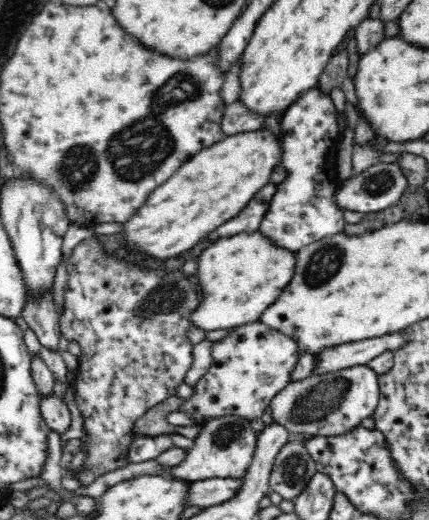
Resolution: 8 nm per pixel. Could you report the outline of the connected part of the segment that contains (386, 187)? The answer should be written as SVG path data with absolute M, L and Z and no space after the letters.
M376 161L357 179L350 180L348 183L341 181L335 197L339 207L345 210L362 211L366 214L393 207L404 195L407 188L407 176L404 175L404 171L398 166L398 163Z

